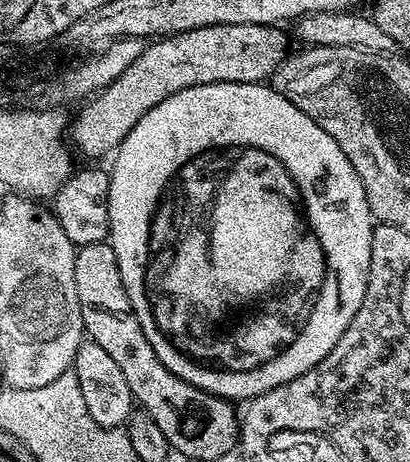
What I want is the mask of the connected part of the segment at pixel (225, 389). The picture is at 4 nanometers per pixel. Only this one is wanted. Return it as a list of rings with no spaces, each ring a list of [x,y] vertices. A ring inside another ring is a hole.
[[[217,82],[217,83],[216,83],[216,84],[200,84],[200,85],[199,85],[199,86],[197,86],[197,87],[196,87],[196,88],[184,88],[184,89],[183,89],[183,90],[181,90],[181,91],[180,91],[180,92],[176,92],[176,93],[175,93],[175,94],[173,94],[173,95],[172,95],[172,96],[168,96],[168,97],[167,97],[167,98],[165,98],[165,99],[164,99],[164,100],[160,100],[160,104],[156,104],[156,108],[152,108],[152,109],[151,109],[151,110],[149,110],[149,111],[148,111],[148,112],[144,112],[144,116],[140,116],[140,120],[139,120],[139,121],[138,121],[138,123],[137,123],[137,124],[136,124],[136,128],[132,128],[132,132],[128,132],[128,136],[127,136],[127,137],[126,137],[126,138],[125,138],[125,139],[124,139],[124,140],[123,140],[123,141],[122,141],[122,143],[121,143],[121,144],[119,144],[119,145],[118,145],[118,149],[117,149],[117,151],[116,151],[116,153],[115,153],[115,154],[114,154],[114,155],[113,155],[113,158],[112,158],[112,161],[114,161],[114,167],[112,167],[112,168],[111,168],[111,167],[109,167],[109,170],[108,170],[108,173],[109,173],[109,175],[110,175],[110,187],[109,187],[109,188],[108,188],[108,216],[109,216],[109,217],[110,217],[110,236],[109,236],[109,239],[108,239],[108,241],[109,241],[109,243],[110,243],[110,247],[111,247],[111,248],[112,248],[112,252],[116,252],[116,264],[117,264],[117,265],[118,265],[118,266],[119,266],[119,267],[120,267],[120,280],[124,280],[124,292],[128,292],[128,300],[129,300],[129,301],[130,301],[130,303],[131,303],[131,304],[132,304],[132,308],[133,308],[133,309],[134,309],[134,315],[135,315],[135,316],[136,316],[136,320],[140,320],[140,328],[141,328],[141,329],[142,329],[142,331],[143,331],[143,332],[144,332],[144,336],[148,336],[148,344],[152,344],[152,349],[153,349],[153,350],[154,350],[154,351],[155,351],[155,352],[156,352],[156,356],[160,356],[160,364],[164,364],[164,368],[168,368],[168,372],[172,372],[172,373],[173,373],[173,374],[175,374],[175,375],[176,375],[176,376],[180,376],[180,380],[184,380],[184,381],[185,381],[185,382],[187,382],[187,383],[188,383],[188,384],[192,384],[192,385],[193,385],[193,386],[195,386],[195,387],[196,387],[196,388],[200,388],[200,389],[201,389],[201,390],[203,390],[203,391],[204,391],[204,392],[208,392],[208,393],[209,393],[209,394],[215,394],[215,395],[216,395],[216,396],[220,396],[220,397],[221,397],[221,398],[229,398],[229,399],[231,399],[231,400],[239,400],[239,399],[238,399],[238,398],[242,398],[242,399],[241,399],[241,400],[249,400],[249,399],[251,399],[251,398],[255,398],[255,397],[256,397],[256,396],[260,396],[260,395],[261,395],[261,394],[263,394],[263,393],[264,393],[264,392],[268,392],[268,391],[269,391],[269,390],[271,390],[271,389],[272,389],[272,388],[280,388],[280,384],[288,384],[288,380],[296,380],[296,376],[304,376],[304,372],[308,372],[308,368],[312,368],[312,367],[313,367],[313,366],[315,366],[315,365],[316,365],[316,364],[320,364],[320,360],[324,360],[324,356],[328,356],[328,352],[332,352],[332,348],[336,348],[336,340],[340,340],[340,336],[344,336],[344,328],[348,328],[348,324],[352,324],[352,316],[356,316],[356,312],[360,312],[360,304],[364,304],[364,292],[365,292],[365,291],[366,291],[366,289],[367,289],[367,288],[368,288],[368,272],[369,272],[369,271],[370,271],[370,265],[371,265],[371,264],[372,264],[372,232],[373,232],[373,231],[374,231],[374,228],[375,228],[375,225],[376,225],[376,219],[375,219],[375,217],[374,217],[374,215],[373,215],[373,214],[371,214],[371,212],[370,212],[370,209],[369,209],[369,208],[368,208],[368,196],[367,196],[367,195],[366,195],[366,193],[365,193],[365,192],[364,192],[364,184],[360,184],[360,176],[356,176],[356,168],[352,168],[352,164],[351,164],[351,163],[350,163],[350,161],[349,161],[349,160],[348,160],[348,156],[344,156],[344,152],[340,152],[340,144],[336,144],[336,140],[332,140],[332,136],[328,136],[328,132],[324,132],[324,128],[320,128],[320,124],[316,124],[316,120],[312,120],[312,119],[311,119],[311,118],[310,118],[310,117],[308,117],[308,116],[307,116],[307,114],[305,114],[305,113],[304,113],[304,112],[300,112],[300,108],[296,108],[296,104],[292,104],[292,103],[291,103],[291,102],[290,102],[290,100],[289,100],[289,98],[287,98],[287,97],[286,97],[286,95],[284,95],[284,94],[281,94],[281,93],[280,93],[280,92],[276,92],[276,91],[275,91],[275,90],[274,90],[274,87],[273,87],[273,85],[270,85],[270,84],[263,84],[263,83],[260,83],[260,82],[253,82],[253,83],[252,83],[252,84],[236,84],[236,83],[235,83],[235,82]],[[177,170],[178,170],[178,179],[176,179],[176,180],[175,180],[175,182],[174,182],[174,187],[172,187],[172,188],[171,188],[171,190],[170,190],[170,191],[168,191],[168,192],[167,192],[167,194],[166,194],[166,195],[164,195],[164,196],[163,196],[163,198],[162,198],[162,193],[164,193],[164,192],[165,192],[165,190],[166,190],[166,185],[168,185],[168,184],[169,184],[169,182],[170,182],[170,181],[172,181],[172,180],[173,180],[173,178],[174,178],[174,173],[176,173],[176,172],[177,172]],[[173,345],[174,345],[174,346],[179,346],[179,348],[180,348],[180,349],[182,349],[182,350],[183,350],[183,352],[184,352],[184,353],[186,353],[186,354],[191,354],[191,356],[192,356],[192,357],[194,357],[194,358],[199,358],[199,360],[200,360],[200,361],[202,361],[202,366],[201,366],[201,364],[200,364],[200,363],[198,363],[198,362],[197,362],[197,360],[196,360],[196,359],[194,359],[194,358],[189,358],[189,356],[188,356],[188,355],[186,355],[186,354],[181,354],[181,352],[180,352],[180,351],[178,351],[178,350],[177,350],[177,348],[176,348],[176,347],[174,347],[174,346],[173,346]]]

